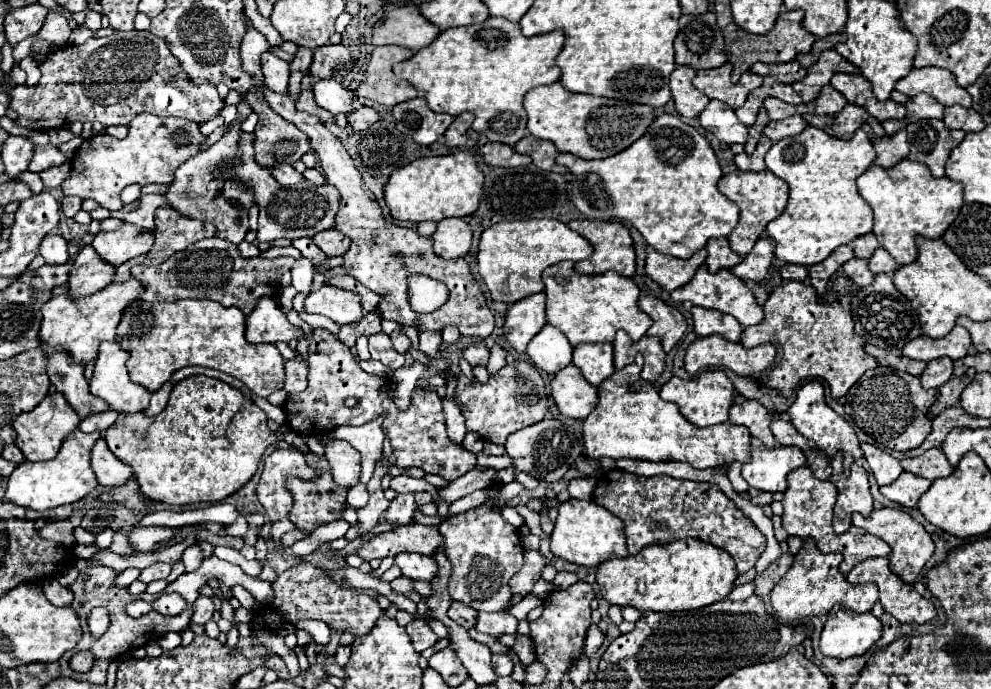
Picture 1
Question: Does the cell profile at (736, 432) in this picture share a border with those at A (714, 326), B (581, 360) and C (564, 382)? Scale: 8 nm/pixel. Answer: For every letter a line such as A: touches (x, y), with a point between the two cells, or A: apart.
A: apart
B: touches (607, 377)
C: touches (596, 405)

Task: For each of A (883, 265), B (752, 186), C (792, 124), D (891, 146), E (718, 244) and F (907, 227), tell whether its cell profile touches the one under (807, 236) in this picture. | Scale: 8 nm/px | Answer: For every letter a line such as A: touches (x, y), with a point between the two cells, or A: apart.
A: apart
B: touches (787, 200)
C: touches (791, 135)
D: touches (875, 151)
E: apart
F: touches (863, 197)

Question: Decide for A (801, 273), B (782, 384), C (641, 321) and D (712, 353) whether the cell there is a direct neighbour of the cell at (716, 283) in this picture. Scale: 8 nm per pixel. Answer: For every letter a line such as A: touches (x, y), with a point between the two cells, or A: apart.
A: apart
B: touches (760, 321)
C: apart
D: apart

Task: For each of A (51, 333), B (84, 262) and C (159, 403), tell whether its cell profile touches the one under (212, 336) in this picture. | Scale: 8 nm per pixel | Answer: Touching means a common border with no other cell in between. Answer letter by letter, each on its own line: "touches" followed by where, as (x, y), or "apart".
A: touches (123, 314)
B: apart
C: touches (161, 386)

